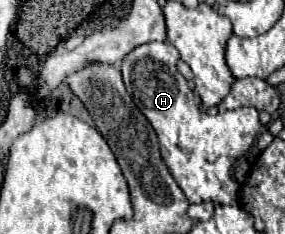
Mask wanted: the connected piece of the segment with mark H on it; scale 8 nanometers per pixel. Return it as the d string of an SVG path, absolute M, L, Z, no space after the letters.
M149 42L137 46L123 60L123 80L133 80L133 102L155 128L161 144L161 156L173 178L191 204L215 200L217 204L237 204L239 184L231 178L235 160L249 150L259 130L259 112L255 108L239 108L231 112L205 114L193 102L187 80L177 72L179 52L165 42Z

